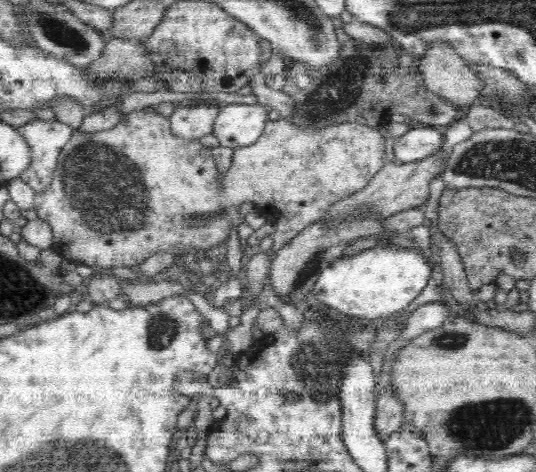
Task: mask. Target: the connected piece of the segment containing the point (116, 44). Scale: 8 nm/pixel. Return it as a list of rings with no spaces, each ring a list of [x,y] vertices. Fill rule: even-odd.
[[[112,39],[105,42],[104,52],[88,66],[88,73],[98,79],[128,79],[128,82],[140,80],[153,74],[153,64],[144,51],[141,40]]]

